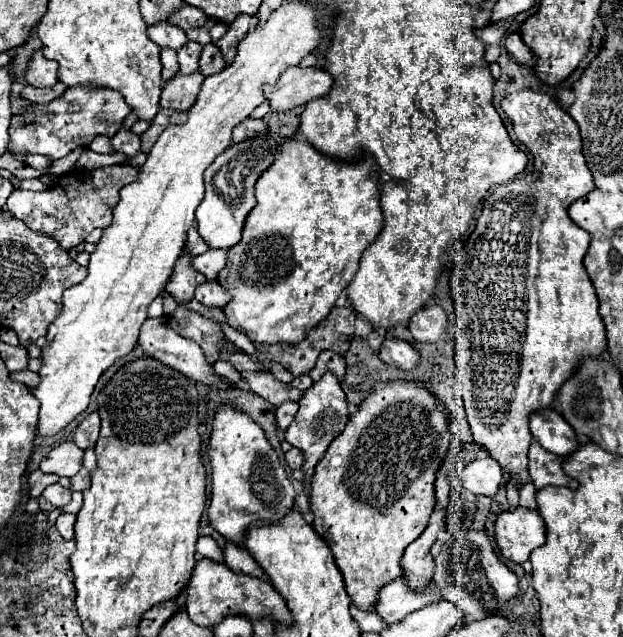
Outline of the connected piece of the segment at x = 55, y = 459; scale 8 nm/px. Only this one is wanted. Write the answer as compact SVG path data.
M63 441L47 457L41 459L39 469L43 473L55 473L59 477L73 477L79 473L83 465L83 449L79 449L73 441Z

